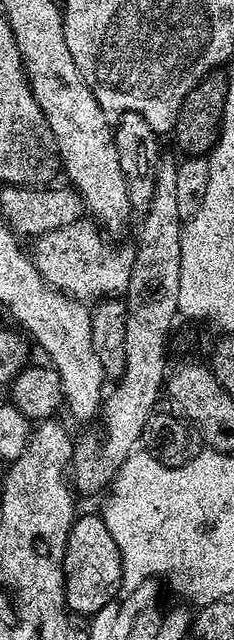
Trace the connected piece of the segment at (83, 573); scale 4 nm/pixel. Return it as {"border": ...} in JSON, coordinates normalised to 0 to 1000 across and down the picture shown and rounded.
{"border":[[[338,805],[321,811],[274,859],[265,895],[282,947],[303,958],[338,956],[355,966],[380,966],[444,953],[444,947],[491,942],[500,931],[487,930],[509,930],[521,916],[513,859],[496,859],[496,847],[432,805]]]}

